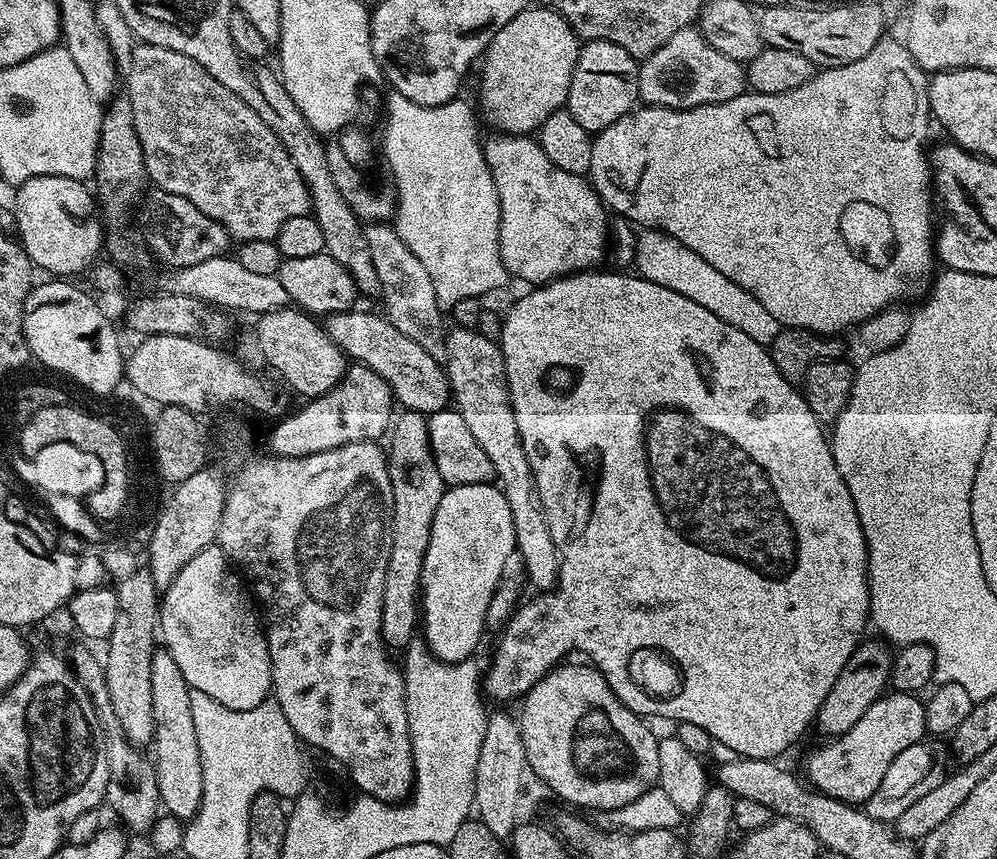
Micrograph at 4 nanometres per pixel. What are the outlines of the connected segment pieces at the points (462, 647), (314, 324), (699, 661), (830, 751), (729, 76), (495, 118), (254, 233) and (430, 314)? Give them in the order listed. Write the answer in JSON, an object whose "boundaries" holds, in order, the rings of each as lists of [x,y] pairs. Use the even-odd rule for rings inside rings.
{"boundaries":[[[[495,483],[478,486],[448,488],[438,511],[434,513],[434,526],[430,526],[430,546],[426,546],[426,562],[422,562],[418,608],[422,613],[422,639],[429,651],[444,663],[456,664],[476,656],[476,647],[484,636],[488,624],[486,610],[490,598],[516,551],[514,522],[510,519],[510,505]]],[[[289,306],[270,310],[256,324],[256,344],[264,360],[303,398],[325,396],[344,376],[346,357],[328,337],[327,327],[309,313]]],[[[589,270],[587,272],[574,272],[571,276],[559,276],[556,280],[551,280],[549,284],[532,286],[527,289],[525,296],[520,296],[512,304],[512,309],[503,317],[501,326],[501,336],[498,341],[502,358],[505,360],[505,376],[508,383],[508,393],[510,402],[514,406],[514,419],[518,422],[518,434],[524,443],[526,458],[532,467],[532,473],[536,475],[536,489],[540,495],[540,501],[546,514],[546,522],[550,526],[550,534],[554,538],[554,546],[560,555],[560,577],[556,580],[555,588],[541,591],[527,604],[521,603],[513,612],[508,623],[503,625],[500,637],[496,640],[496,649],[492,652],[492,661],[488,664],[488,672],[482,676],[483,695],[489,701],[508,700],[511,696],[522,698],[530,691],[534,685],[548,673],[551,668],[557,667],[565,659],[567,652],[585,652],[587,659],[593,668],[596,668],[606,678],[606,682],[618,694],[618,698],[631,712],[636,713],[641,718],[648,716],[665,716],[671,722],[694,722],[697,726],[702,726],[706,734],[712,736],[717,745],[725,744],[729,748],[729,753],[740,758],[749,760],[776,760],[780,755],[803,734],[809,727],[813,727],[814,721],[822,702],[826,702],[826,694],[830,694],[830,686],[834,686],[834,681],[838,679],[838,674],[842,674],[842,666],[854,654],[856,645],[861,643],[865,635],[864,627],[867,629],[870,624],[868,614],[868,547],[864,531],[858,518],[858,510],[854,506],[854,498],[850,498],[850,490],[846,490],[846,482],[842,482],[842,474],[838,474],[838,466],[834,462],[834,454],[829,437],[826,435],[825,425],[806,406],[806,398],[799,387],[793,386],[789,380],[782,378],[778,374],[778,366],[774,366],[772,353],[767,347],[747,334],[742,334],[742,330],[730,326],[730,322],[722,322],[718,314],[710,314],[710,310],[705,310],[703,306],[698,306],[698,302],[686,298],[683,294],[678,294],[675,290],[666,290],[666,286],[658,286],[658,282],[650,282],[646,277],[639,274],[627,276],[627,271],[615,270],[616,272],[600,272],[604,270]],[[551,368],[569,368],[576,372],[576,381],[572,384],[569,392],[555,392],[552,388],[544,385],[544,375]],[[640,644],[664,644],[664,648],[672,648],[680,660],[684,660],[684,668],[688,668],[688,688],[684,688],[684,696],[679,696],[677,700],[672,700],[672,704],[652,704],[645,696],[640,696],[632,684],[628,684],[628,672],[624,672],[624,664],[628,664],[628,652],[632,648],[640,648]]],[[[889,691],[850,726],[841,736],[829,739],[808,756],[808,780],[817,792],[840,800],[843,804],[863,805],[878,790],[890,762],[909,746],[921,743],[926,736],[925,701],[911,692]]],[[[693,26],[678,30],[670,42],[658,46],[649,56],[643,57],[638,74],[638,90],[640,100],[645,105],[654,108],[693,108],[703,104],[730,102],[730,98],[743,96],[746,91],[746,68],[743,63],[734,58],[726,58],[719,50],[714,50],[710,42],[700,33],[699,27]]],[[[529,6],[523,8],[498,34],[494,34],[484,51],[480,68],[480,112],[479,115],[493,124],[493,129],[509,136],[526,136],[535,133],[550,118],[550,114],[561,111],[567,105],[570,94],[570,78],[574,78],[574,66],[578,62],[578,54],[582,41],[576,31],[568,25],[562,14],[553,8]]],[[[140,42],[132,51],[126,76],[128,76],[126,94],[130,98],[130,110],[134,110],[134,130],[142,142],[142,154],[146,162],[148,179],[153,185],[156,183],[160,187],[161,193],[178,194],[186,198],[186,202],[194,202],[194,206],[198,206],[202,214],[210,214],[214,222],[222,222],[222,226],[226,226],[229,237],[236,242],[275,240],[278,230],[282,230],[282,222],[290,222],[290,218],[309,215],[312,200],[308,196],[308,188],[302,182],[302,174],[298,174],[290,154],[286,154],[286,146],[278,142],[278,134],[274,134],[274,130],[270,130],[270,126],[266,126],[266,122],[262,122],[262,118],[258,118],[258,114],[254,114],[254,110],[250,110],[250,106],[246,106],[242,98],[238,98],[238,94],[226,90],[222,82],[218,82],[211,74],[206,74],[206,70],[202,70],[202,66],[194,62],[194,58],[186,58],[186,54],[178,54],[178,50],[166,50],[166,46]]],[[[369,223],[366,228],[368,234],[368,245],[372,247],[372,257],[374,258],[374,271],[378,274],[378,282],[384,300],[383,315],[392,323],[394,330],[401,334],[406,334],[406,338],[418,342],[426,354],[437,358],[443,358],[446,354],[444,337],[446,328],[440,325],[440,312],[442,305],[438,302],[434,294],[434,282],[430,282],[430,273],[422,262],[398,238],[395,227],[391,223]]]]}

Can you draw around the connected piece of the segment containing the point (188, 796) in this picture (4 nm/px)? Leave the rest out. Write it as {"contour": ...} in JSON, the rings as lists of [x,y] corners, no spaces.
{"contour":[[[157,650],[150,662],[150,698],[154,705],[154,734],[150,759],[156,771],[158,794],[163,811],[185,822],[192,821],[202,802],[202,758],[190,707],[192,687],[182,678],[178,662],[167,650]]]}

